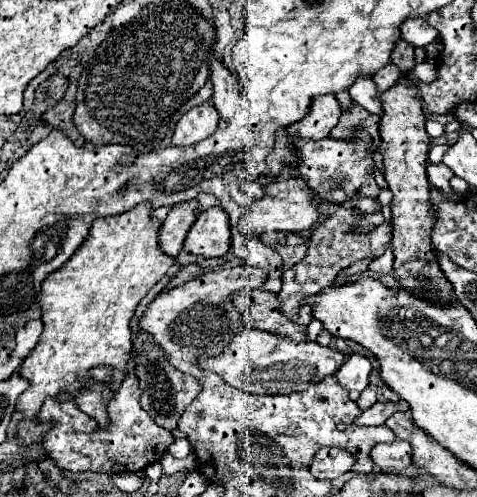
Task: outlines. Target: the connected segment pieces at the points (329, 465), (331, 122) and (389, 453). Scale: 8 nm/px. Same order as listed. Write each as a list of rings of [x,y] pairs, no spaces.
[[[323,447],[315,453],[309,471],[315,479],[335,479],[353,469],[353,463],[355,457],[351,453],[335,447]]]
[[[327,93],[321,97],[315,97],[311,101],[309,113],[287,127],[291,137],[301,137],[301,139],[325,139],[329,137],[329,131],[337,125],[341,117],[341,107],[335,95]]]
[[[399,439],[389,445],[387,443],[375,445],[371,459],[379,469],[403,471],[411,463],[411,445],[407,441],[399,441]]]

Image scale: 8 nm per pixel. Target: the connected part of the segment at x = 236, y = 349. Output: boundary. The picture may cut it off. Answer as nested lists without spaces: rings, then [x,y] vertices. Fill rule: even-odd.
[[[245,329],[235,335],[221,355],[197,359],[201,369],[215,371],[227,385],[251,395],[289,395],[293,391],[305,391],[307,385],[315,385],[327,375],[333,375],[343,363],[343,353],[333,347],[311,341],[285,341],[257,329]]]

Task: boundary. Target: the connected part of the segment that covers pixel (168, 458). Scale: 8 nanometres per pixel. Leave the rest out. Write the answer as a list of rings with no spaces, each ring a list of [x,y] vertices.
[[[191,451],[187,455],[187,459],[175,459],[171,453],[167,453],[163,459],[161,459],[161,465],[163,465],[163,473],[167,475],[173,475],[173,473],[179,473],[179,471],[191,471],[197,467],[197,455]]]

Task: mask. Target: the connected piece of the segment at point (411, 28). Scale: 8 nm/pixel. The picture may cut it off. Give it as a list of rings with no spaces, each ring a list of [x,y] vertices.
[[[409,19],[401,25],[401,39],[413,47],[425,47],[437,39],[437,29],[433,29],[425,19]]]

